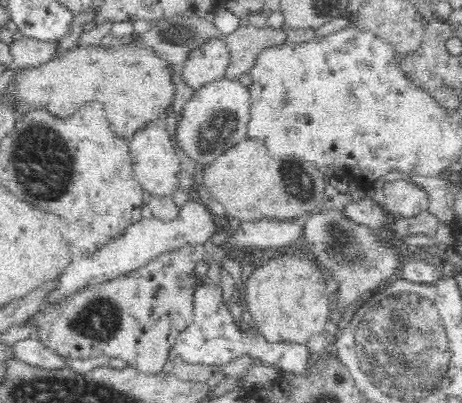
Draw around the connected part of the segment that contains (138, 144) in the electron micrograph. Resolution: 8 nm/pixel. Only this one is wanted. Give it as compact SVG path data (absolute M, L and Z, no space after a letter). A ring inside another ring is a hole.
M165 122L150 123L129 139L135 180L150 196L174 196L178 188L177 174L180 169L180 158L170 141Z

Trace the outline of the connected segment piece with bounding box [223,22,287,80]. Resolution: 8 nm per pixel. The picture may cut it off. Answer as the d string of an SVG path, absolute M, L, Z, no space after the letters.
M250 24L238 27L232 34L223 37L228 49L230 62L225 76L230 79L247 78L264 49L278 47L287 43L287 35L281 29L267 25L256 28Z

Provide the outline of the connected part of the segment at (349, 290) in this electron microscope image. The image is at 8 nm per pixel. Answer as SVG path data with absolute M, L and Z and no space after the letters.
M340 210L312 215L306 221L305 238L300 247L308 250L339 284L339 295L335 302L341 308L354 303L361 293L383 286L393 273L398 272L401 265L389 240L380 239L372 229L348 223Z

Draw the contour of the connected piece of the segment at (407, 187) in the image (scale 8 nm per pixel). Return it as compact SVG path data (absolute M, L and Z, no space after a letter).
M409 177L386 182L382 188L382 205L390 214L399 218L416 216L427 210L429 200L426 192L413 183Z

